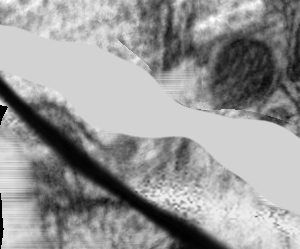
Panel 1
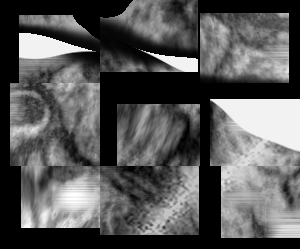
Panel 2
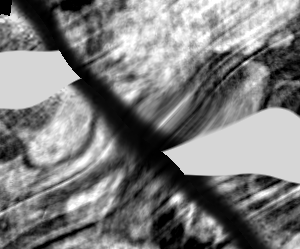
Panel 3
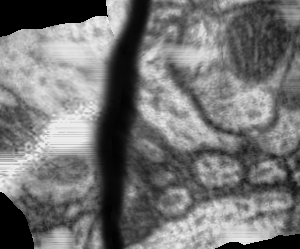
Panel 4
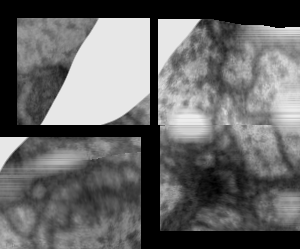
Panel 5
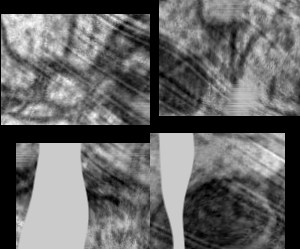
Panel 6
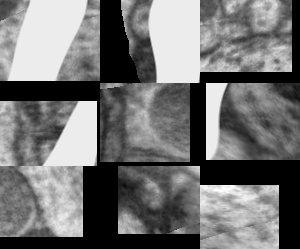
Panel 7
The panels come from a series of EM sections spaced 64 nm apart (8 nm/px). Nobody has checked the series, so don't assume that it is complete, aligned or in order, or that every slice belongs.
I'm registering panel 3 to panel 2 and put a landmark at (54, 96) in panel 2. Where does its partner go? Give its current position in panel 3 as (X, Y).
(261, 92)

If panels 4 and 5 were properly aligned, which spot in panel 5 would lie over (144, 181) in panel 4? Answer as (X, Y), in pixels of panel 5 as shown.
(197, 194)

